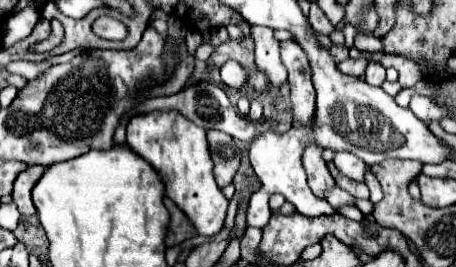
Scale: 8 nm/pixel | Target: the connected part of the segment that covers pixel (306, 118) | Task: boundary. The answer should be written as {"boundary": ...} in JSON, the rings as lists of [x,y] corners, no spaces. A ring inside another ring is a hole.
{"boundary":[[[293,41],[281,43],[281,59],[289,71],[293,123],[309,127],[315,119],[315,89],[311,83],[309,59],[305,51],[301,51],[301,47]]]}

